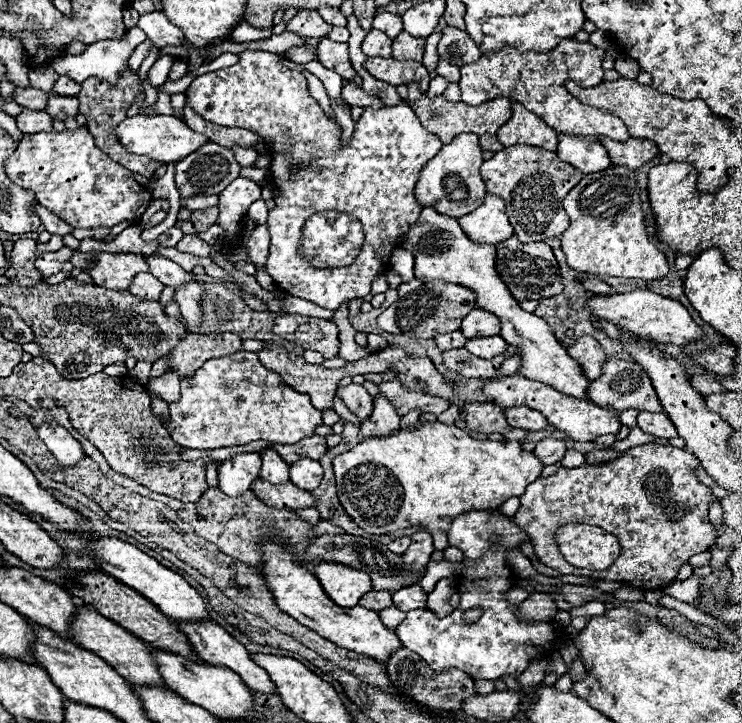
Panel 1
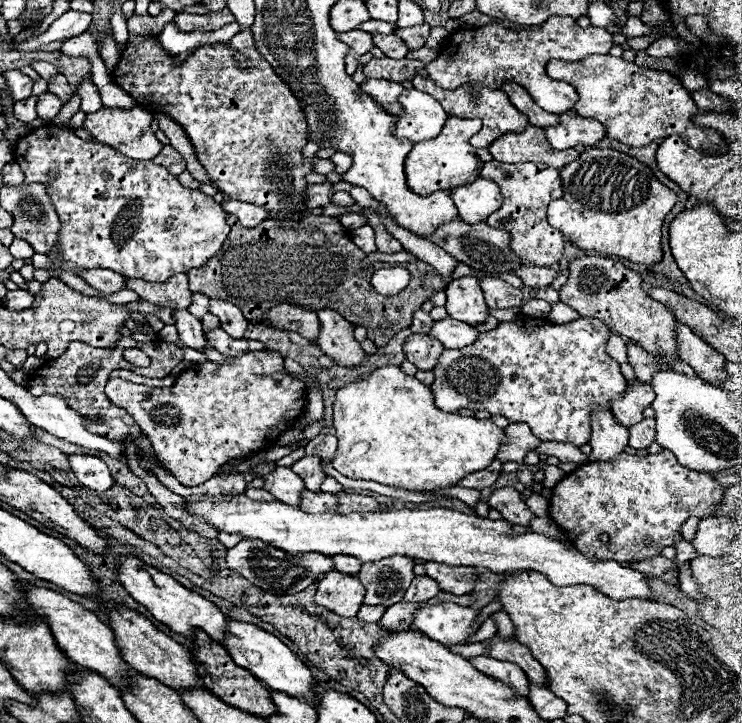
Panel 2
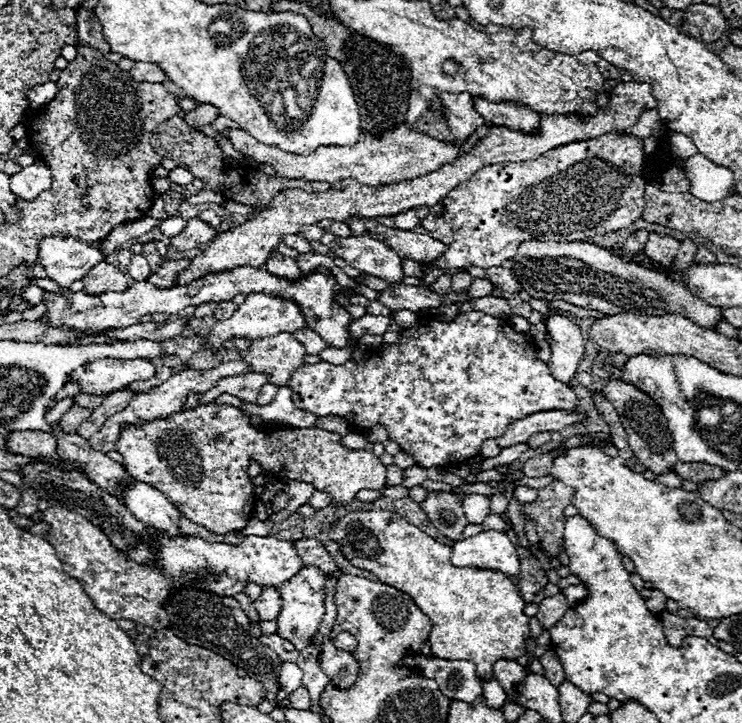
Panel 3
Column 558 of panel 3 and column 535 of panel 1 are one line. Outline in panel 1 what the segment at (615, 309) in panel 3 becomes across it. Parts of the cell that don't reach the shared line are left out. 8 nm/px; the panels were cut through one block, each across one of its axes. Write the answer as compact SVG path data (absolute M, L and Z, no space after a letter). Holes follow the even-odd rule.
M516 236L508 238L506 242L496 244L498 254L496 254L496 270L500 278L506 282L510 288L512 296L522 302L522 300L542 300L542 298L552 298L562 292L562 276L558 270L558 262L552 254L552 248L544 242L530 242L524 244Z

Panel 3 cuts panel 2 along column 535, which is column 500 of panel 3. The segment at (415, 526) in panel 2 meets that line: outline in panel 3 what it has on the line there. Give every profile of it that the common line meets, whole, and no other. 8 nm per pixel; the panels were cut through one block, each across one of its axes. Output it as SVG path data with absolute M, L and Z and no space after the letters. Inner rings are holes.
M484 530L472 538L458 540L452 546L454 566L476 566L504 572L506 576L520 574L520 562L510 538L496 530Z

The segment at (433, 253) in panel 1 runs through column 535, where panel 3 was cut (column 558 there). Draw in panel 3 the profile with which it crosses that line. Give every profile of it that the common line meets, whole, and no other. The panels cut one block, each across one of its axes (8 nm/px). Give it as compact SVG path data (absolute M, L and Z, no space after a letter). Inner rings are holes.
M556 314L548 318L548 334L552 350L552 358L548 362L550 374L568 384L584 356L582 332L572 320Z

